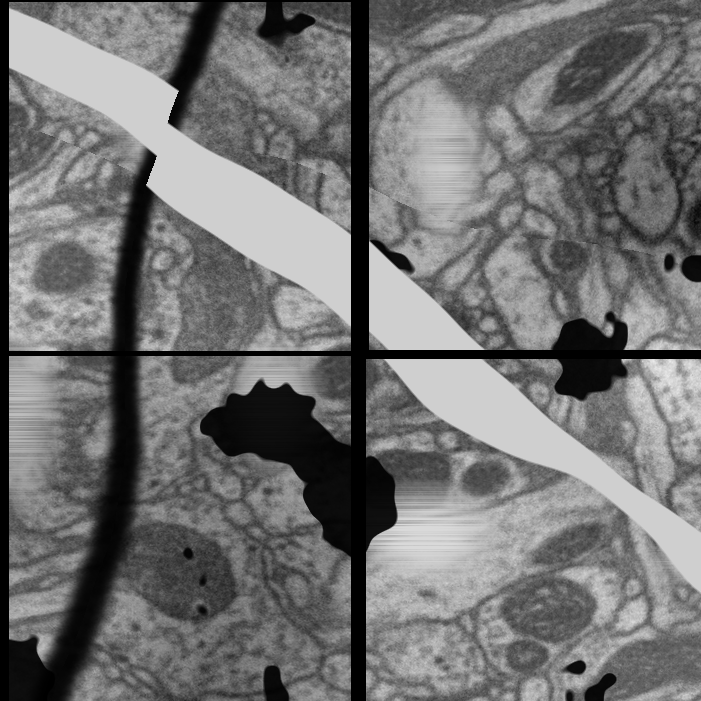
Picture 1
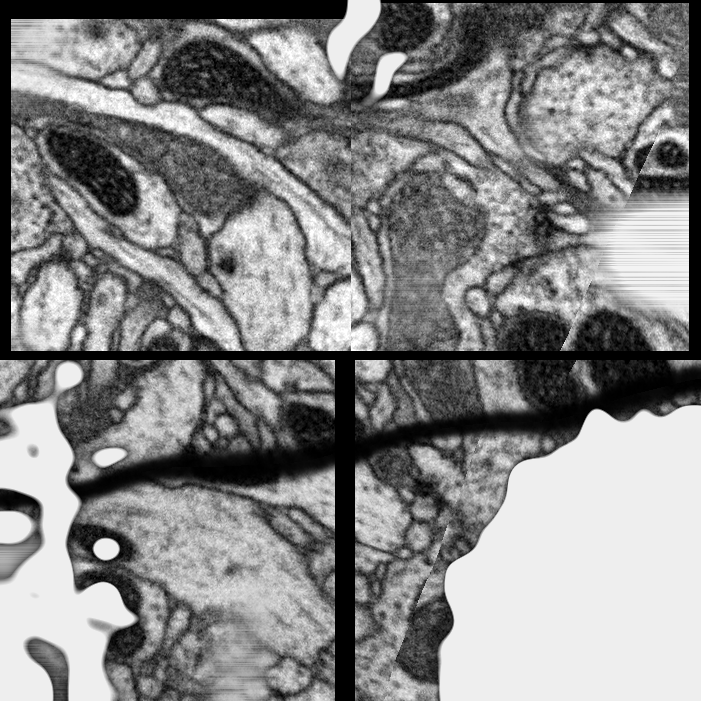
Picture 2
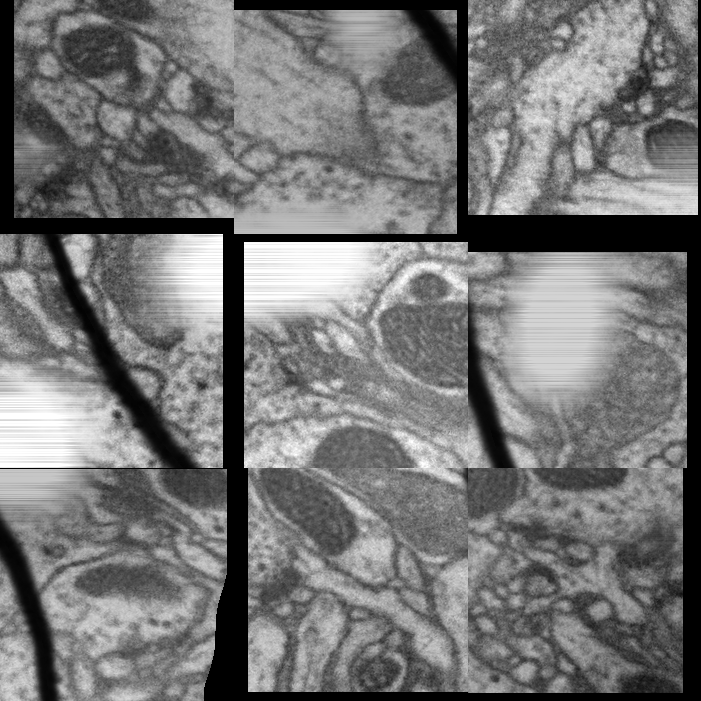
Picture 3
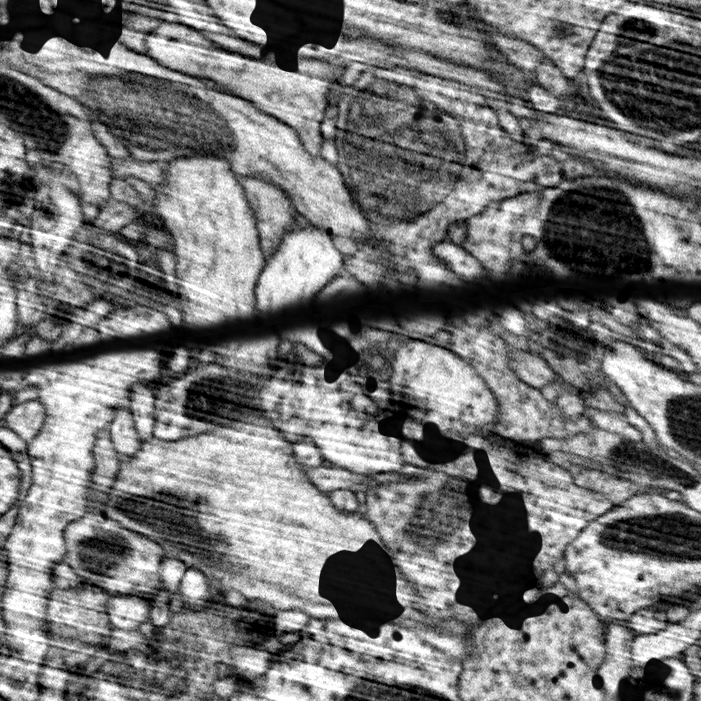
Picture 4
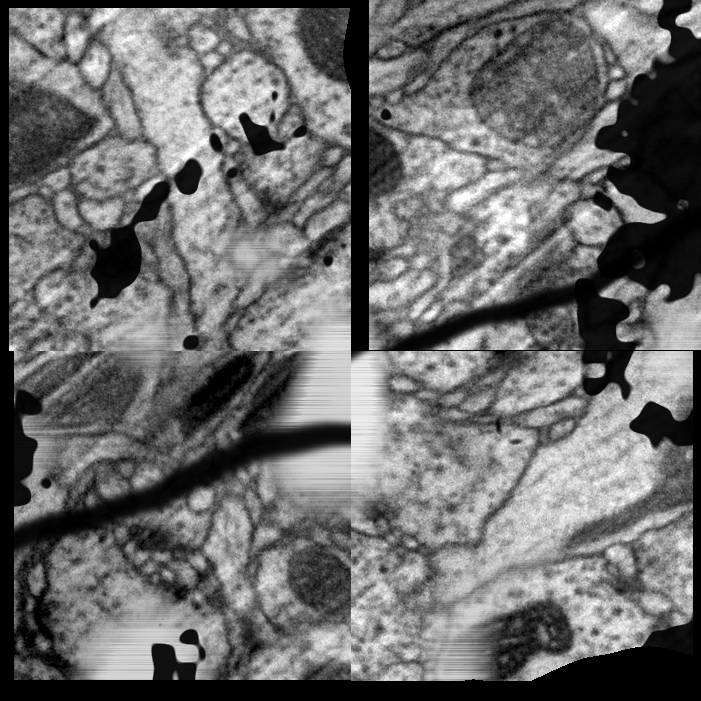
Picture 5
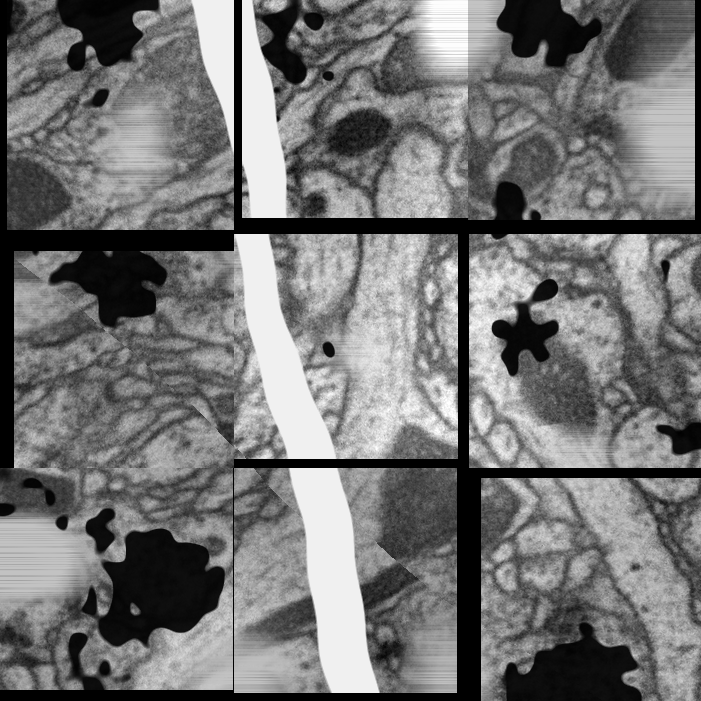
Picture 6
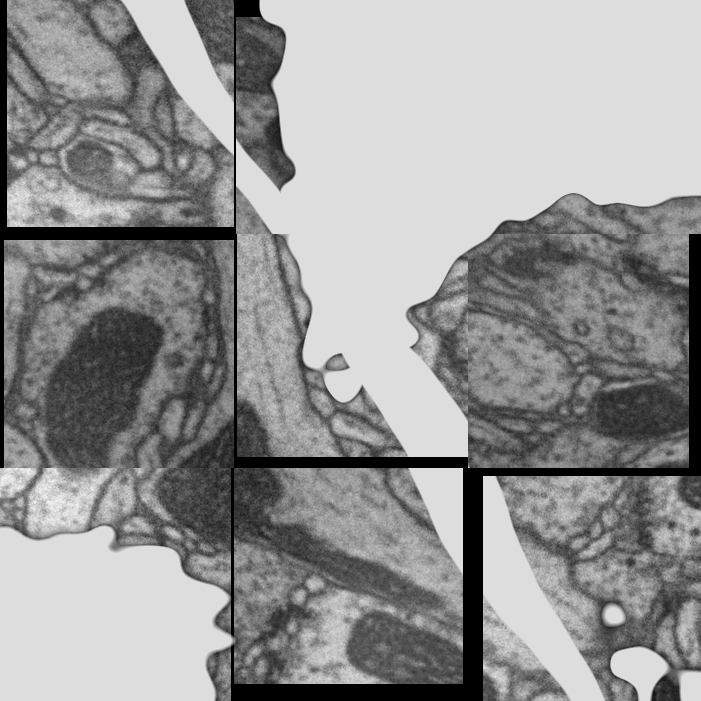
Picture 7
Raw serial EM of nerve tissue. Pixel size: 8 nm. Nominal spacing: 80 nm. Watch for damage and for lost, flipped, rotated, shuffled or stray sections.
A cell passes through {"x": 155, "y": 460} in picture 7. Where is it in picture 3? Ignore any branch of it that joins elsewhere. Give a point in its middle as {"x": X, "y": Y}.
{"x": 583, "y": 155}

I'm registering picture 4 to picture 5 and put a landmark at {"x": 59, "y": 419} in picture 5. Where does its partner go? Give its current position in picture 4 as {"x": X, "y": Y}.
{"x": 175, "y": 142}

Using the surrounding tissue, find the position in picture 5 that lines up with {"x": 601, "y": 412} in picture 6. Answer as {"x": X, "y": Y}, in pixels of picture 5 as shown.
{"x": 198, "y": 54}

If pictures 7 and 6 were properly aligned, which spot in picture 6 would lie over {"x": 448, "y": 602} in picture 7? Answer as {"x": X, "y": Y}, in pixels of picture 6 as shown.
{"x": 199, "y": 662}

